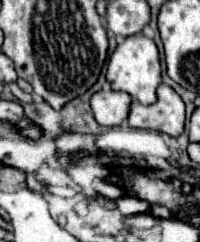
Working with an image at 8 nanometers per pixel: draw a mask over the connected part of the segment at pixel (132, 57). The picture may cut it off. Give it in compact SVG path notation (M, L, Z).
M131 35L125 37L115 51L109 57L107 63L107 81L111 85L111 89L115 91L125 91L129 93L133 99L137 99L143 105L155 103L157 101L157 87L161 83L161 63L159 63L159 51L153 39L147 39L145 35Z

